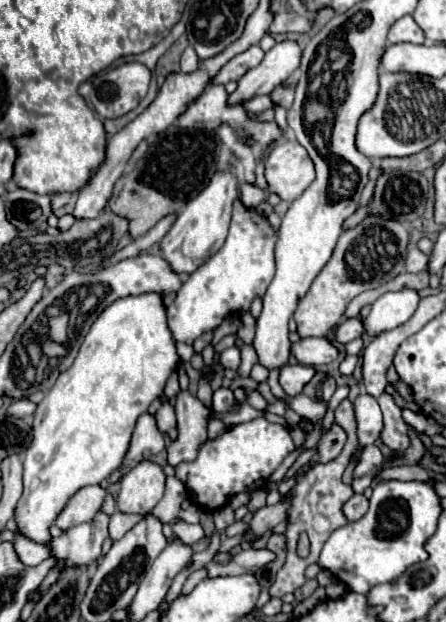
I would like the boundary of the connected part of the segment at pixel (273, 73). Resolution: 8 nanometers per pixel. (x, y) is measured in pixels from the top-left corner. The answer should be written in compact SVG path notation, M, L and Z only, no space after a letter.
M286 39L282 43L276 43L264 55L262 63L250 69L238 81L238 89L228 97L228 103L238 105L256 95L270 95L270 91L276 85L284 83L286 77L300 67L300 59L302 59L302 49L296 41Z

